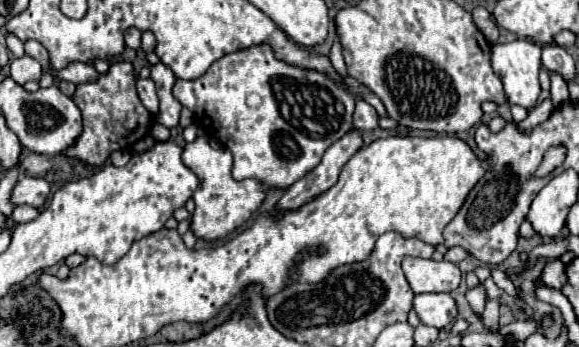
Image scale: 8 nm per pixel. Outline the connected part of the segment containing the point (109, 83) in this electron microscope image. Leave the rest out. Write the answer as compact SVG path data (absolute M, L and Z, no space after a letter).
M125 61L111 63L109 73L99 75L99 81L77 85L73 101L77 101L83 113L85 129L77 145L73 145L73 149L69 149L69 153L65 155L89 165L103 165L113 151L131 149L133 143L137 143L149 133L153 123L153 117L149 117L149 111L141 105L141 99L135 91L133 65Z

